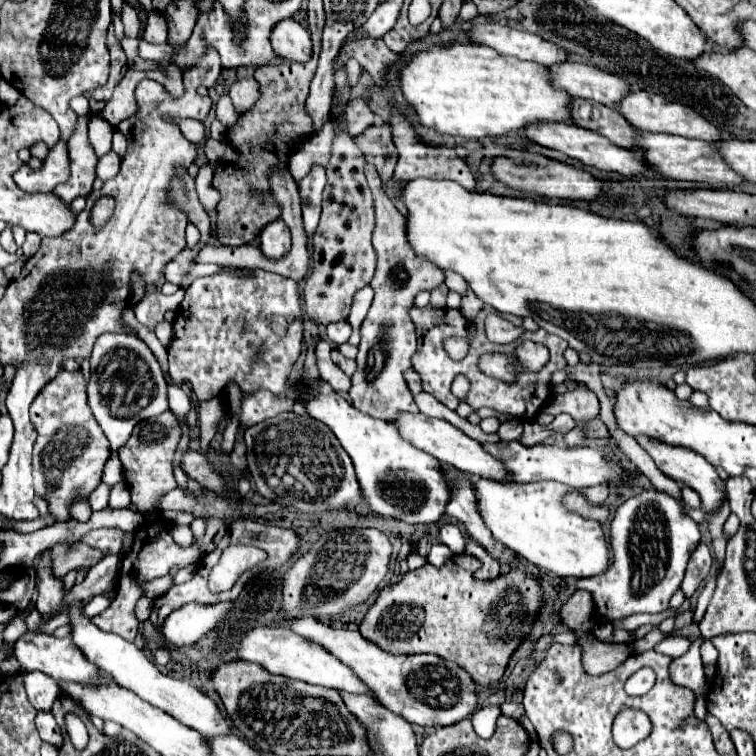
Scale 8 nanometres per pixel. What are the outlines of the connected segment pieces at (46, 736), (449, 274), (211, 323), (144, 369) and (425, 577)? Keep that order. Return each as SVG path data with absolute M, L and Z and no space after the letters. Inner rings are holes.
M37 713L37 731L39 731L39 735L41 735L43 741L47 741L53 747L61 749L61 745L63 745L61 729L55 723L55 719L53 719L51 713Z
M445 271L445 285L451 289L451 291L457 291L459 295L463 295L465 291L467 291L467 283L465 283L465 279L461 277L461 275L457 275L457 273L453 273L453 271Z
M247 269L247 277L231 271L217 271L215 275L197 279L187 291L173 321L173 341L169 345L169 375L175 385L189 381L199 401L211 399L227 383L237 383L241 391L269 389L283 393L293 363L303 349L303 313L299 303L299 289L293 279L263 269Z
M105 333L95 341L95 347L91 353L91 379L87 383L87 403L93 411L93 417L97 419L99 427L103 429L105 437L109 439L113 453L117 453L127 443L133 427L139 421L149 419L153 415L161 415L163 411L169 409L165 391L167 391L167 385L165 385L163 373L159 369L159 363L155 359L155 355L151 353L151 349L137 335L133 335L133 333ZM111 361L121 361L123 367L111 373Z
M461 553L449 557L441 567L433 567L427 563L419 571L407 571L399 583L387 585L379 591L375 603L371 605L371 609L367 611L359 625L361 635L387 653L395 655L433 653L443 659L451 659L459 667L463 667L475 683L497 685L507 669L511 655L531 633L531 625L539 617L541 605L545 603L545 591L535 579L535 575L521 569L503 569L491 581L477 581L473 573L479 567L481 567L479 559Z

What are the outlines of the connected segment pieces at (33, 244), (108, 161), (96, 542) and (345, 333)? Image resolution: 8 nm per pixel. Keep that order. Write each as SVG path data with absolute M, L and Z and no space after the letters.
M28 232L26 234L26 240L24 244L22 245L23 249L23 257L22 259L24 261L27 261L29 258L31 258L31 255L35 253L35 251L38 251L41 245L42 238L33 232Z
M113 151L105 153L105 155L101 157L101 179L103 179L103 181L113 179L113 175L117 175L117 171L119 171L119 165L121 165L119 155L113 155Z
M93 529L87 535L83 535L81 541L103 553L119 555L121 543L123 543L123 531L121 529Z
M347 321L345 323L331 323L331 325L327 325L327 335L335 345L347 343L347 339L351 335L351 325Z

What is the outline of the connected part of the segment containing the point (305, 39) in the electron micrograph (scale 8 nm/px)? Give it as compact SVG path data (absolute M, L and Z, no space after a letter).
M285 19L277 23L271 35L271 43L273 51L277 51L279 57L291 59L295 63L309 61L313 53L309 31L303 25L299 25L295 19Z

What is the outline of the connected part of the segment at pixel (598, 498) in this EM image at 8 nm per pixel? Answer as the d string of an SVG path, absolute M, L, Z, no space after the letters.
M589 487L589 489L581 489L581 493L587 499L595 499L595 503L605 503L609 495L609 487Z

